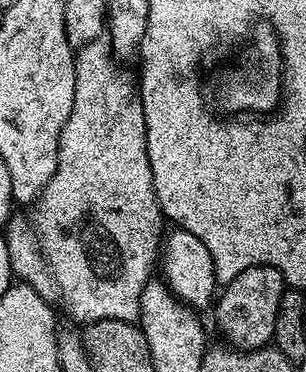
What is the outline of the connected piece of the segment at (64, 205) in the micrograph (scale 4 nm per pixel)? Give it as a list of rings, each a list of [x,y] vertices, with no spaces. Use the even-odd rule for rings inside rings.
[[[103,41],[79,47],[75,59],[74,100],[60,133],[58,164],[54,176],[40,192],[40,214],[32,222],[36,225],[41,248],[48,250],[48,266],[74,317],[81,318],[84,324],[98,320],[136,322],[140,317],[142,292],[153,275],[152,246],[148,237],[156,221],[162,218],[148,159],[144,109],[133,75],[131,78],[115,66],[117,63]]]

